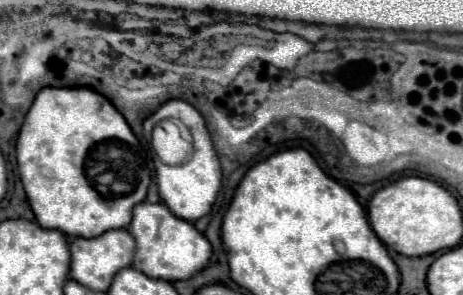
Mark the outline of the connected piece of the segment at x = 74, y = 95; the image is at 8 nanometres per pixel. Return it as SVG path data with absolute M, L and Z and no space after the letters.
M43 88L29 108L17 138L17 166L39 226L81 238L95 238L113 228L127 228L133 206L145 200L151 184L151 172L141 170L137 152L137 136L103 94L91 88Z

